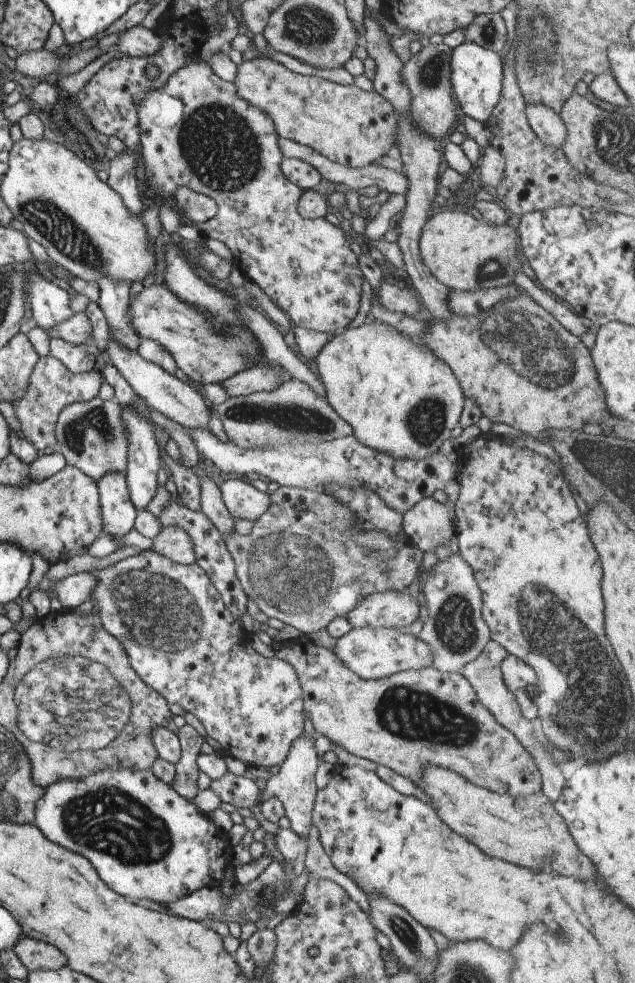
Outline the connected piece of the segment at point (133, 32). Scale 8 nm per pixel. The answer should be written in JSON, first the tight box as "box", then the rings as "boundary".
{"box":[115,25,161,57],"boundary":[[[133,25],[116,38],[115,48],[128,57],[146,57],[158,51],[161,39],[152,30]]]}

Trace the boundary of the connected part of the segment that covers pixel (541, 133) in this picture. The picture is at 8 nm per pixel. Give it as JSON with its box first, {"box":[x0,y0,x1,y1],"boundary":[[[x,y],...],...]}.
{"box":[524,103,566,148],"boundary":[[[527,103],[524,111],[528,125],[535,136],[544,145],[561,148],[566,132],[558,113],[543,103]]]}

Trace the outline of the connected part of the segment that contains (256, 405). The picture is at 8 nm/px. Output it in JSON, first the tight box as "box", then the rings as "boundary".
{"box":[212,377,352,450],"boundary":[[[290,377],[272,391],[229,397],[212,407],[212,412],[221,420],[228,440],[245,450],[295,442],[317,445],[352,434],[351,427],[337,416],[324,398],[317,396],[304,382]]]}

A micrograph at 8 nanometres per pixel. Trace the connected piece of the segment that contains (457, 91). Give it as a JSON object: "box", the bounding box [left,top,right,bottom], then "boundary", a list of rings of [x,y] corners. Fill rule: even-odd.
{"box":[448,41,502,122],"boundary":[[[463,41],[452,48],[448,76],[455,100],[464,116],[485,122],[495,104],[497,104],[502,87],[502,60],[498,53],[487,50],[471,41]]]}

